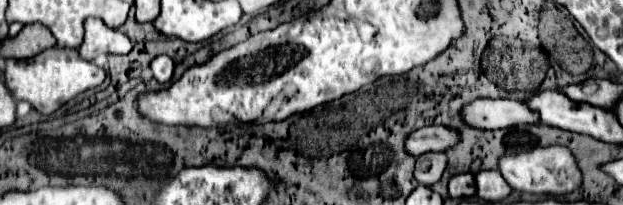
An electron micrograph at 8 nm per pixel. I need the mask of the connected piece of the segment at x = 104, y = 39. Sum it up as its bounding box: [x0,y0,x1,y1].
[79,18,133,60]

